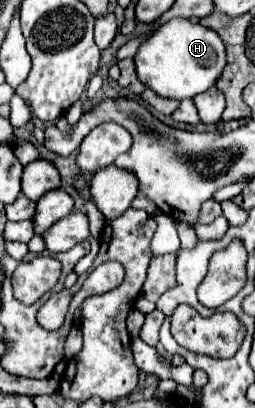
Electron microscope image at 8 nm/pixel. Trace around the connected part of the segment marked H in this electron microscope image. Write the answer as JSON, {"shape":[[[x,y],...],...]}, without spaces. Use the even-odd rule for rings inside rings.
{"shape":[[[169,20],[159,30],[155,30],[149,40],[145,40],[135,56],[135,68],[139,80],[151,88],[155,94],[173,100],[195,98],[197,94],[209,90],[221,70],[225,68],[225,44],[213,30],[193,24],[191,20]]]}

